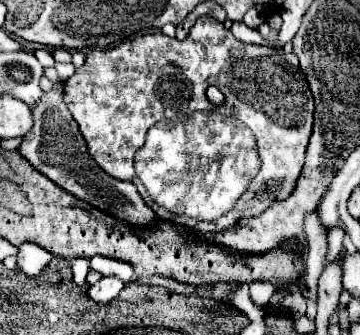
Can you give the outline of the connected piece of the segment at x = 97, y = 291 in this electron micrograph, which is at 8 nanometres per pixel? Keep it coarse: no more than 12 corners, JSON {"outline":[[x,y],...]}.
{"outline":[[103,276],[91,286],[97,304],[109,304],[123,290],[119,276]]}

